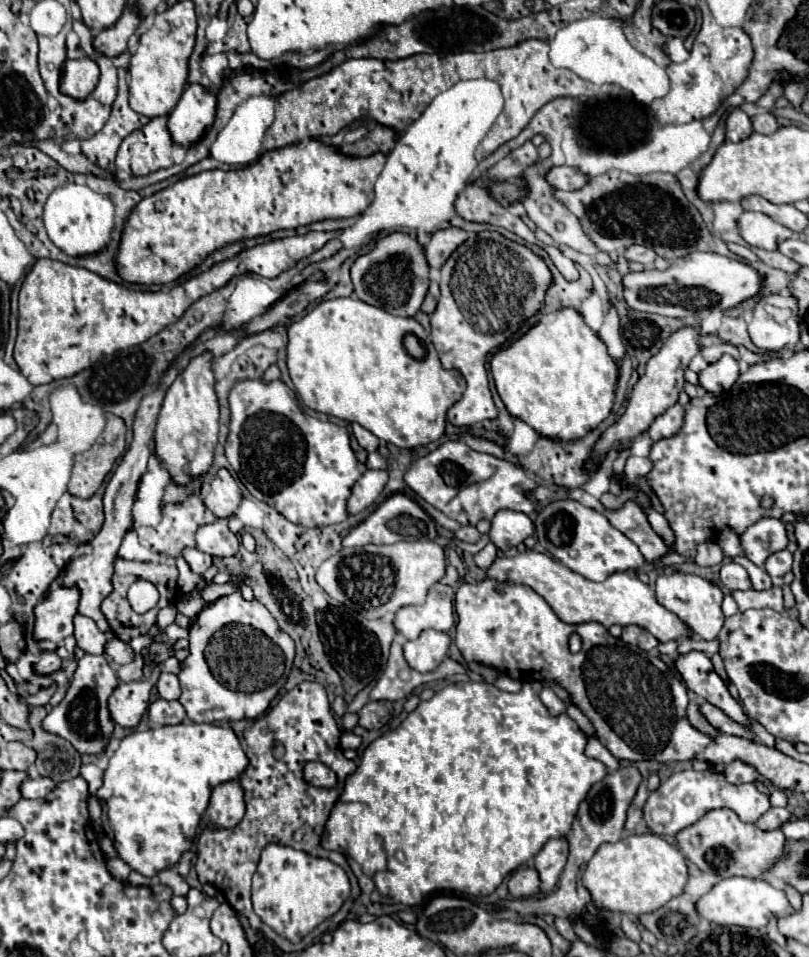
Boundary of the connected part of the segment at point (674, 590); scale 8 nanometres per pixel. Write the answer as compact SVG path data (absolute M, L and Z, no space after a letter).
M672 573L672 575L660 575L656 579L656 599L660 605L664 605L668 611L678 615L682 623L686 623L692 633L700 635L706 641L712 641L718 637L722 625L724 625L724 615L720 609L722 603L722 589L698 575L684 575L684 573Z

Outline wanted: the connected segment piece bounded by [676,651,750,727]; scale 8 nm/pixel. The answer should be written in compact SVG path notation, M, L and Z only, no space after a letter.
M690 651L676 659L676 669L680 671L690 691L704 697L714 707L722 709L730 719L738 721L740 725L750 727L750 721L744 715L742 705L730 695L724 681L716 675L708 655L704 655L702 651Z

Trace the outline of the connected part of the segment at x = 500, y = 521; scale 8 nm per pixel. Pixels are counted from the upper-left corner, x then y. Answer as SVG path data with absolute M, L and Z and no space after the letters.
M502 509L494 515L492 529L488 535L500 551L506 551L508 547L518 545L526 537L534 535L534 523L530 521L530 517L526 513Z

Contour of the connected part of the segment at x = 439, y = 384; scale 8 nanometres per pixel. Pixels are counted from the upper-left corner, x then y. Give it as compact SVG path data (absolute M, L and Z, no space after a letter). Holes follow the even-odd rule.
M352 297L322 301L302 319L294 321L288 327L286 363L290 379L306 407L350 423L360 423L364 429L372 431L386 443L406 449L440 439L446 425L446 411L462 397L466 389L466 383L458 371L446 371L440 365L430 335L416 319L394 317L384 309L372 307ZM406 333L414 333L420 339L422 347L426 349L426 355L422 359L414 359L404 349L402 339Z

